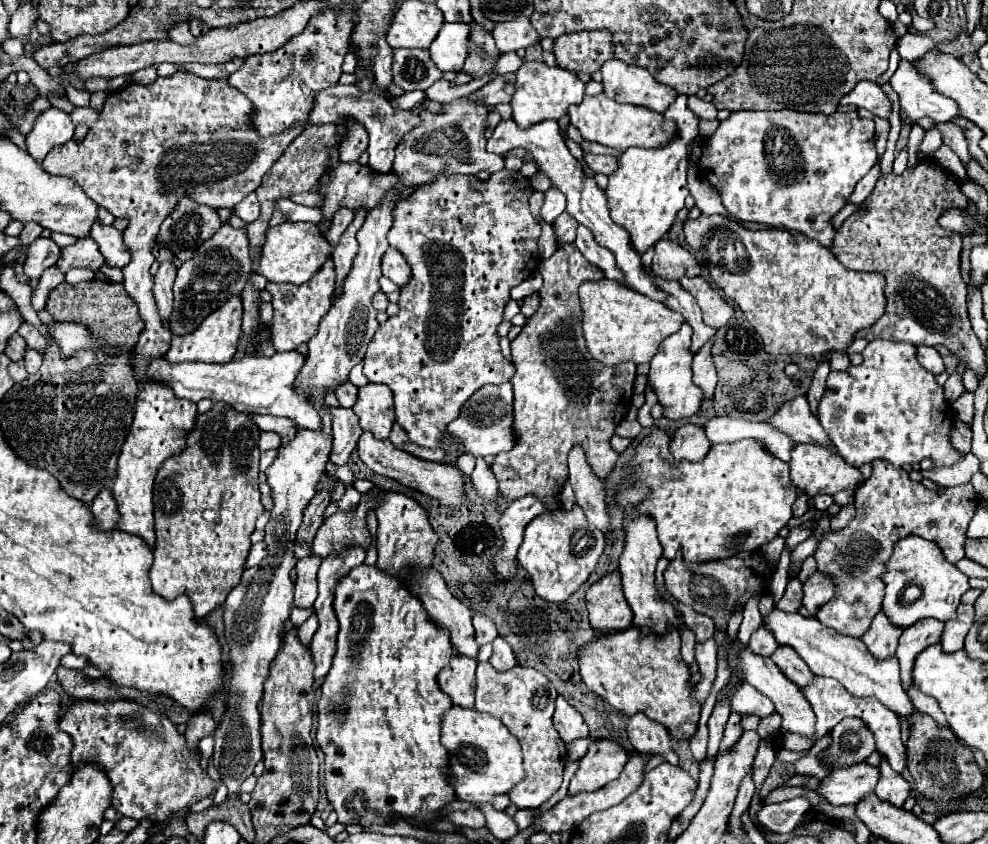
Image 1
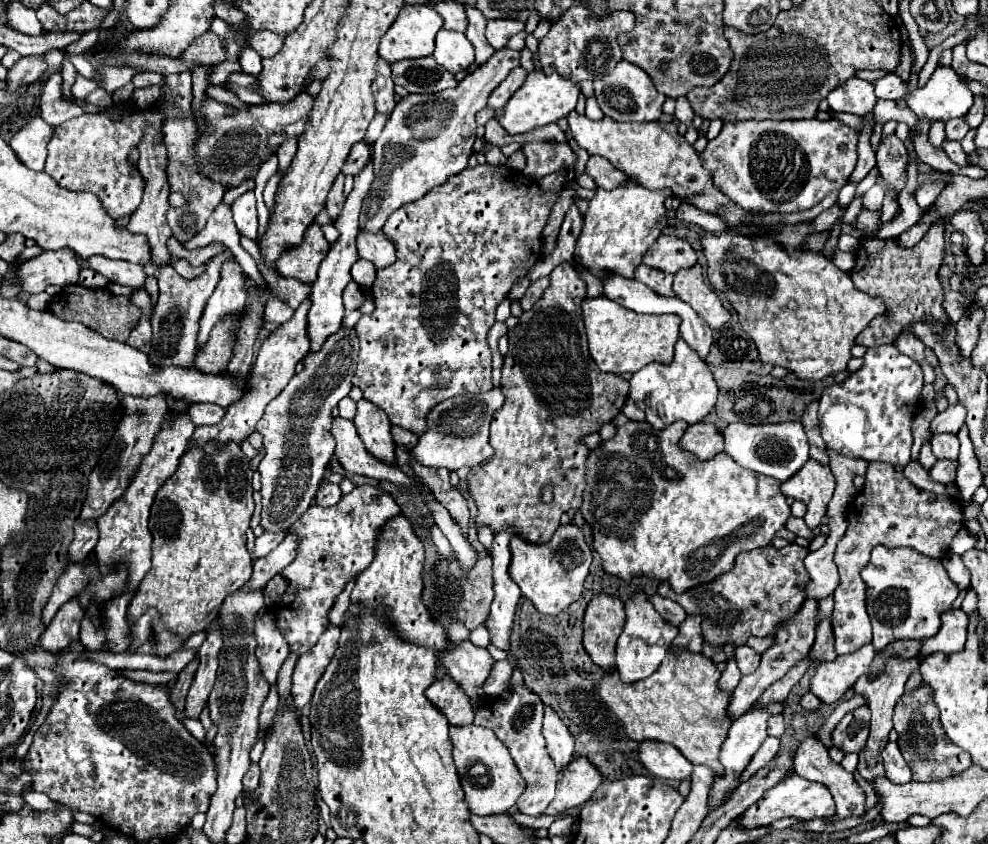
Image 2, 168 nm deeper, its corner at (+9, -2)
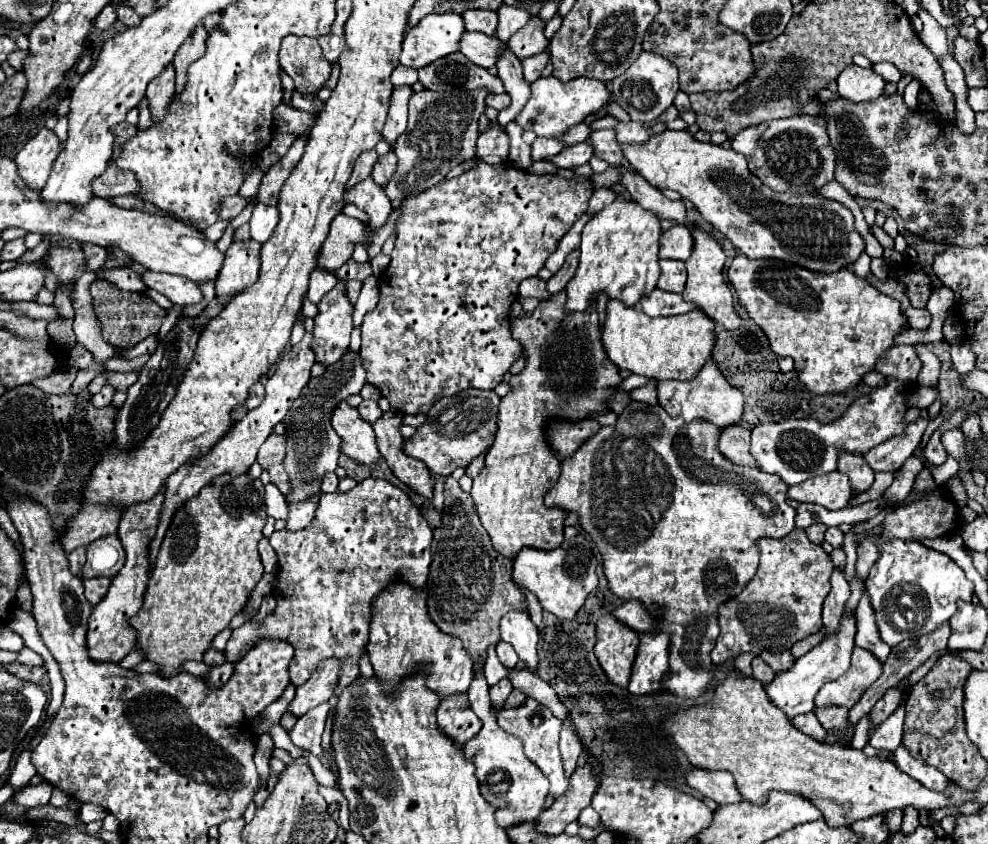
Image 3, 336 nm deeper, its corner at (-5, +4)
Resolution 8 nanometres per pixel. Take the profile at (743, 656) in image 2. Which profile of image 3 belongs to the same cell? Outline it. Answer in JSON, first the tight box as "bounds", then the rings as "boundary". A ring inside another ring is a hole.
{"bounds":[753,657,775,685],"boundary":[[[759,657],[759,659],[753,659],[753,679],[757,679],[757,681],[761,681],[763,685],[769,685],[771,681],[773,681],[773,677],[775,677],[775,673],[773,673],[773,669]]]}

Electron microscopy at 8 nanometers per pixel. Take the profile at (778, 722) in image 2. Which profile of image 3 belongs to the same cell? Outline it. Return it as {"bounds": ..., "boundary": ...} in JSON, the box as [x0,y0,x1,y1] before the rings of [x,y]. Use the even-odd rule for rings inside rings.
{"bounds":[793,713,827,743],"boundary":[[[803,713],[803,715],[795,717],[793,723],[795,723],[795,727],[797,727],[799,731],[807,733],[809,737],[813,737],[813,739],[817,739],[817,741],[821,741],[821,743],[823,743],[825,737],[827,737],[827,731],[823,729],[823,725],[821,725],[819,719],[815,717],[815,713]]]}

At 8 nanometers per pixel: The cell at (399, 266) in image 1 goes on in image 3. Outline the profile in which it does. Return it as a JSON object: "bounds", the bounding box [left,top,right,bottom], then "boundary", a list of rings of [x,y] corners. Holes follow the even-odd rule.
{"bounds":[343,177,393,229],"boundary":[[[367,177],[365,181],[347,189],[343,195],[343,201],[355,203],[359,209],[367,211],[371,217],[371,221],[369,221],[371,229],[383,227],[385,221],[389,219],[391,211],[393,211],[387,195],[383,193],[383,187],[379,187],[371,177]]]}

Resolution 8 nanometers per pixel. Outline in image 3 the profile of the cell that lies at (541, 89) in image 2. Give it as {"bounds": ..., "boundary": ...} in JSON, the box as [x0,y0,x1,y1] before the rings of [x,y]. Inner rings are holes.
{"bounds":[517,77,611,139],"boundary":[[[541,77],[535,83],[531,83],[531,99],[527,101],[527,107],[523,107],[523,111],[519,113],[517,123],[523,129],[535,131],[539,137],[557,139],[565,135],[571,127],[583,123],[587,115],[597,113],[607,103],[609,95],[611,95],[609,87],[597,79],[579,77],[573,79],[571,83],[561,83],[555,77],[547,77],[547,79]]]}

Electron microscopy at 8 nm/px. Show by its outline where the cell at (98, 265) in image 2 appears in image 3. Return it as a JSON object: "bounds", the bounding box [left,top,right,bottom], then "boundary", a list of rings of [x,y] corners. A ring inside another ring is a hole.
{"bounds":[143,271,203,307],"boundary":[[[147,271],[143,275],[143,281],[147,283],[147,287],[159,291],[169,301],[173,301],[175,305],[181,305],[181,307],[197,305],[203,299],[203,291],[199,287],[195,287],[195,283],[191,283],[189,279],[183,279],[181,275]]]}

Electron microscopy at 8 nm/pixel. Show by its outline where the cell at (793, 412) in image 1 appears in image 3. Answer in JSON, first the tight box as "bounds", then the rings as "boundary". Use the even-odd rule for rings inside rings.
{"bounds":[865,417,931,473],"boundary":[[[919,417],[915,423],[909,423],[901,435],[891,437],[889,441],[881,443],[879,447],[873,447],[865,455],[869,467],[873,471],[895,473],[905,463],[905,459],[913,455],[913,451],[919,445],[929,421],[931,421],[931,417]]]}

